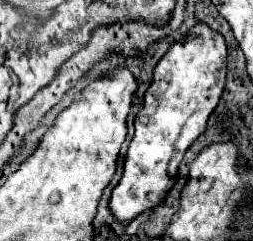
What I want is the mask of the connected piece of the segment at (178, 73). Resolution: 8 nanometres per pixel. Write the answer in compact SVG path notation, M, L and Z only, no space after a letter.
M195 23L181 41L175 41L159 59L143 109L135 117L135 135L129 143L123 177L113 189L109 207L117 221L131 221L161 203L173 187L181 159L189 145L205 131L207 119L219 103L225 87L227 45L221 33L205 23Z

